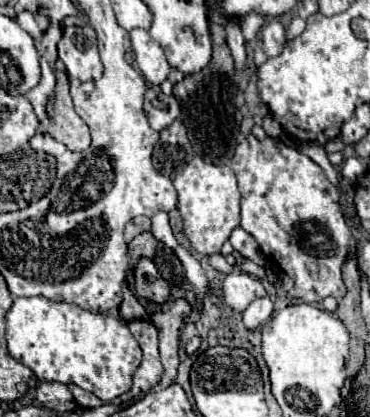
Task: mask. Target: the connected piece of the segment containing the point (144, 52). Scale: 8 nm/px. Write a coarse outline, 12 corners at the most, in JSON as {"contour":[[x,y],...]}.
{"contour":[[131,30],[137,66],[159,86],[171,70],[147,30]]}

